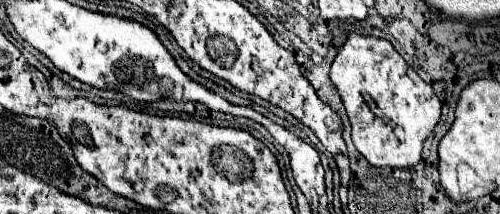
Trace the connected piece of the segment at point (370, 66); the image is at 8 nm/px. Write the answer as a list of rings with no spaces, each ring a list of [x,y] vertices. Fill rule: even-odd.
[[[355,32],[349,34],[347,42],[341,46],[331,66],[331,82],[337,86],[337,92],[351,120],[353,142],[371,166],[409,168],[421,160],[423,142],[441,120],[441,100],[435,96],[433,88],[427,82],[423,82],[421,76],[395,52],[391,42],[373,36],[361,36]]]

